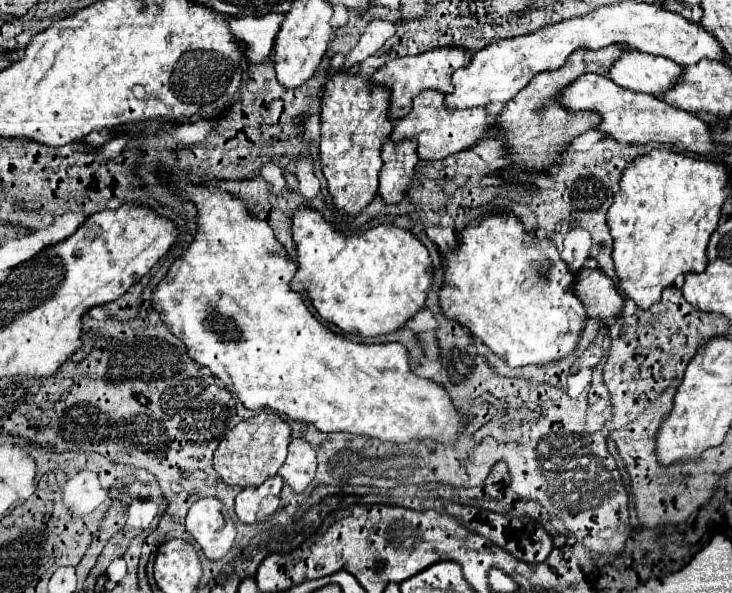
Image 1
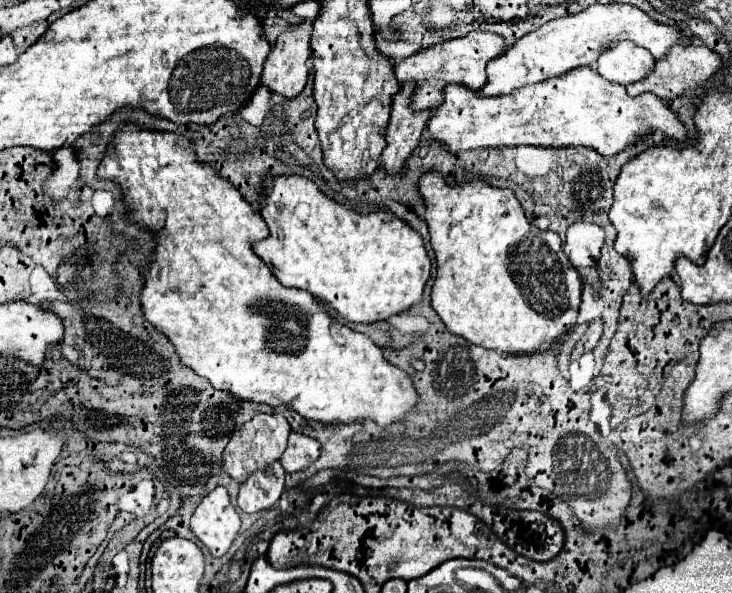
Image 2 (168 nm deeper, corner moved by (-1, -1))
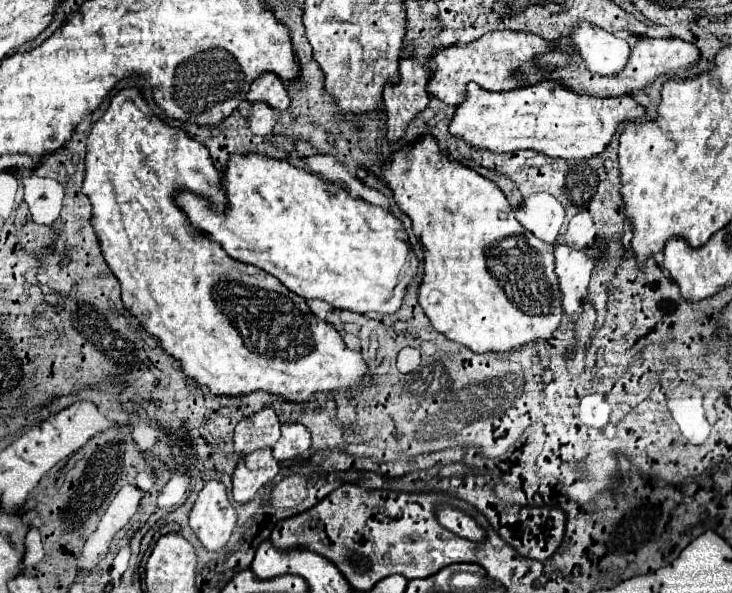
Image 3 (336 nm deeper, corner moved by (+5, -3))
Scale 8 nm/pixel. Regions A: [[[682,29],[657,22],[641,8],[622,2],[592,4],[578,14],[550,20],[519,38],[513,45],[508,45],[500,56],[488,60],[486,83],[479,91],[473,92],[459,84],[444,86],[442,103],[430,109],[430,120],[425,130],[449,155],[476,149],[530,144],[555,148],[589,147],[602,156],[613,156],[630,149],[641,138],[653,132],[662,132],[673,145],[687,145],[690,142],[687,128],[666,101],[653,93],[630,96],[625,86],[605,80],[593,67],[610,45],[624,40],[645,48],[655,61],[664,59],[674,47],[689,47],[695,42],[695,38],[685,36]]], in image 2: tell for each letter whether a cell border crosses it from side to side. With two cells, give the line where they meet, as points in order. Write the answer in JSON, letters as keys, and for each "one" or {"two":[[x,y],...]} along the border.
{"A":{"two":[[592,67],[574,67],[561,75],[530,83],[503,95],[479,96],[477,92]]}}

